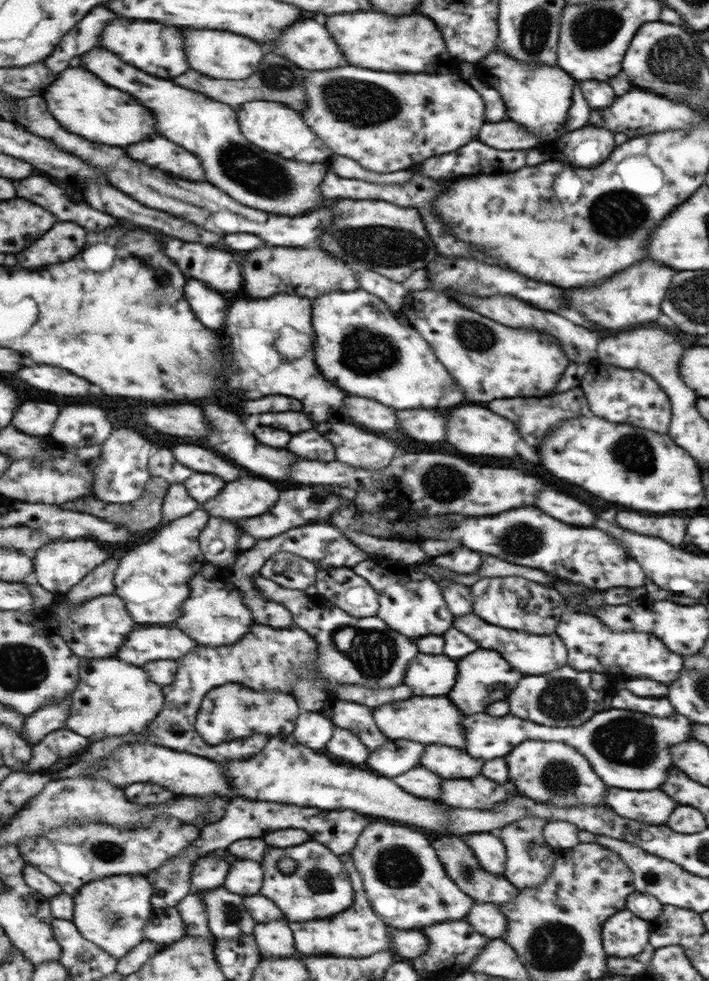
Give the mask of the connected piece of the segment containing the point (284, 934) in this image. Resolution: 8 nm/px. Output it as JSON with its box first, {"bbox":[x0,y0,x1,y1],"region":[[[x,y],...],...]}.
{"bbox":[254,918,299,958],"region":[[[287,918],[258,923],[254,935],[263,958],[292,958],[299,953],[295,929]]]}

